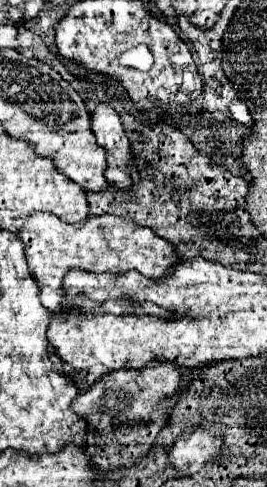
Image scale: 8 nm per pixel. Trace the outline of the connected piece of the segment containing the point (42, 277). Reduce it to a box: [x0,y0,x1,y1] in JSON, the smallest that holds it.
[20,213,176,315]

